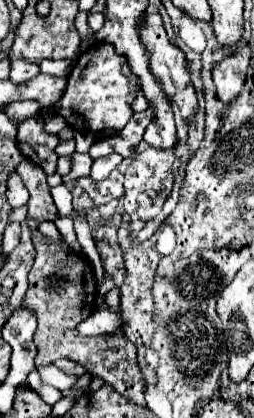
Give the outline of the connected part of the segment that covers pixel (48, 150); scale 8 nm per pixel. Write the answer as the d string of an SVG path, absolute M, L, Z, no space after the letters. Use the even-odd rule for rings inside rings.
M40 116L26 118L26 120L18 122L16 128L18 128L16 144L22 152L22 156L28 158L30 162L38 164L46 174L56 174L56 160L58 160L56 146L60 142L60 138L56 134L44 132Z

